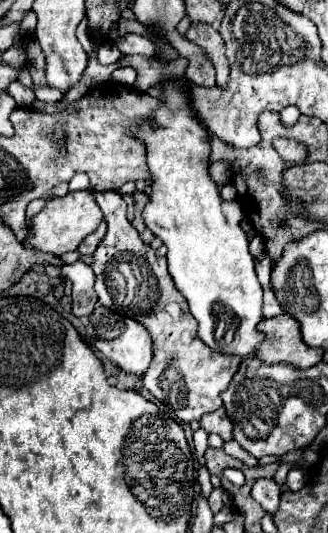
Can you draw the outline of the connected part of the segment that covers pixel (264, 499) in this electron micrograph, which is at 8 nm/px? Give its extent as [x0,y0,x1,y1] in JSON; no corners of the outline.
[251,479,281,513]

